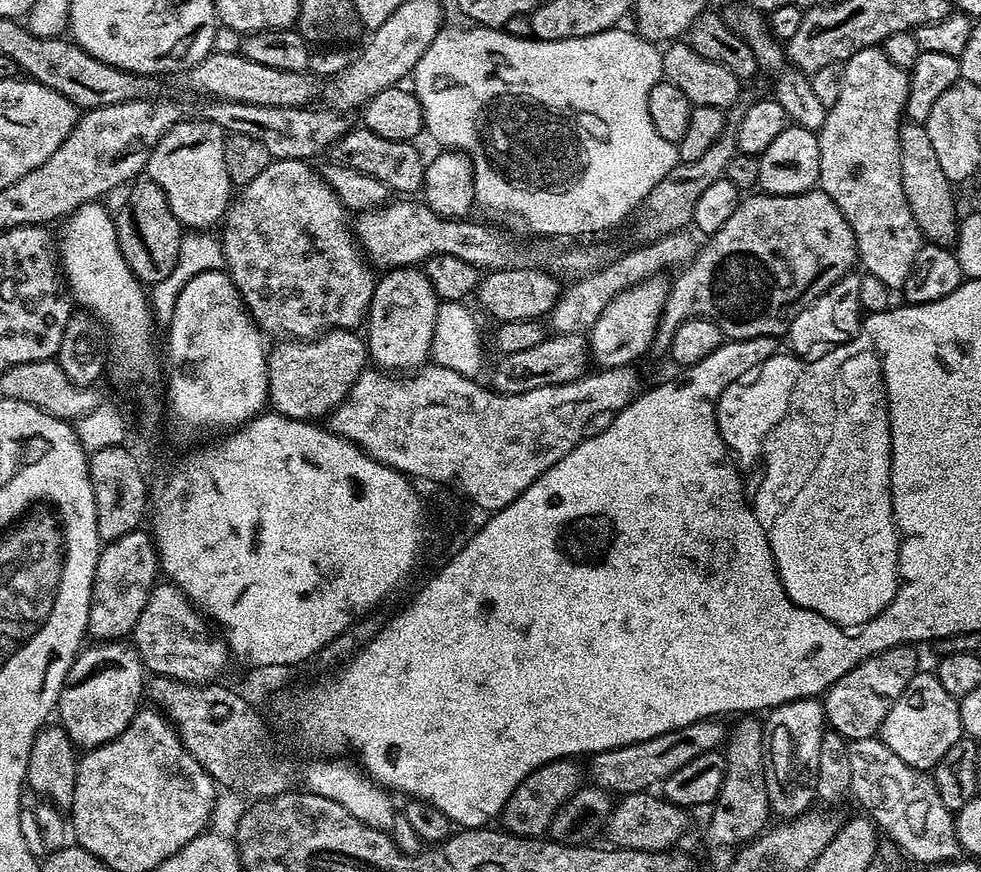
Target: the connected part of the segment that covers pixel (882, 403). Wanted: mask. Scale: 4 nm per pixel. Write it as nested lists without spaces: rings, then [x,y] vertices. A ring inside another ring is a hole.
[[[857,338],[838,346],[838,350],[830,350],[830,354],[822,354],[820,364],[816,364],[816,368],[808,372],[808,380],[800,384],[800,396],[836,396],[836,418],[834,418],[834,424],[826,424],[826,434],[822,434],[820,460],[816,460],[816,468],[800,468],[800,472],[792,472],[792,468],[772,468],[772,480],[764,476],[764,488],[754,488],[750,503],[766,534],[768,544],[772,547],[772,557],[776,563],[776,572],[780,576],[784,593],[800,608],[814,610],[822,614],[822,618],[840,625],[841,628],[856,628],[860,624],[870,622],[878,614],[882,614],[882,610],[886,610],[886,606],[890,606],[890,602],[895,598],[896,587],[900,584],[900,533],[896,530],[896,519],[893,517],[888,520],[888,512],[876,512],[876,504],[892,503],[890,490],[892,439],[888,421],[888,397],[884,395],[884,372],[880,368],[880,356],[876,352],[876,347],[867,338]],[[836,368],[842,368],[838,386],[836,386],[834,374],[830,376],[830,372]]]

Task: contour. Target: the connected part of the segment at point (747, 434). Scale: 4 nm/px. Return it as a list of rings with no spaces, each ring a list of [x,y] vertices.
[[[777,351],[761,365],[754,377],[749,380],[736,381],[726,388],[716,403],[716,425],[723,442],[727,445],[733,461],[744,470],[751,469],[757,453],[760,439],[768,427],[779,419],[780,413],[787,404],[788,392],[792,381],[796,379],[796,356],[790,352]]]

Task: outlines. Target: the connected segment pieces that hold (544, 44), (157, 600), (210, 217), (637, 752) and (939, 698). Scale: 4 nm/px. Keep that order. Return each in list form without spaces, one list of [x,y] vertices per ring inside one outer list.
[[[467,26],[468,28],[448,28],[441,27],[439,34],[434,38],[434,42],[430,42],[430,46],[426,50],[426,54],[422,54],[422,58],[416,64],[414,79],[414,93],[420,100],[421,110],[424,111],[424,122],[426,125],[427,135],[430,134],[440,143],[439,147],[444,150],[455,150],[464,153],[472,162],[472,173],[474,174],[474,186],[476,187],[477,201],[488,208],[493,208],[496,212],[521,212],[524,216],[532,216],[532,228],[536,232],[541,232],[544,236],[580,236],[583,232],[600,232],[603,228],[612,228],[619,220],[624,220],[633,215],[639,208],[641,202],[646,198],[646,194],[650,194],[650,190],[654,190],[654,186],[658,186],[658,182],[662,182],[662,178],[666,178],[666,174],[670,174],[670,170],[674,170],[674,166],[678,163],[677,145],[666,142],[666,138],[662,138],[662,134],[658,134],[658,130],[654,130],[654,122],[650,122],[650,114],[648,113],[648,99],[650,98],[650,90],[654,90],[654,86],[664,75],[664,67],[662,66],[662,52],[653,41],[644,40],[637,36],[635,31],[624,29],[624,26],[608,28],[605,32],[598,34],[590,34],[589,36],[579,36],[578,38],[566,38],[565,40],[533,40],[523,36],[509,36],[507,32],[497,32],[494,28],[482,28],[479,26]]]
[[[160,582],[152,589],[146,606],[140,608],[130,640],[145,669],[151,670],[153,675],[187,684],[210,684],[221,679],[230,661],[227,643],[212,631],[213,625],[181,588],[171,582]]]
[[[181,120],[161,138],[150,154],[147,179],[153,180],[164,191],[174,218],[178,218],[185,229],[211,229],[211,224],[219,225],[228,211],[234,185],[230,174],[226,174],[225,135],[223,128],[209,120]]]
[[[719,719],[699,720],[690,726],[658,734],[646,742],[634,742],[614,750],[597,752],[587,761],[586,776],[597,788],[604,788],[610,794],[627,794],[629,792],[646,792],[660,786],[676,770],[681,770],[691,759],[707,752],[717,751],[725,743],[726,728]]]
[[[917,671],[914,678],[898,694],[894,706],[890,706],[890,714],[882,722],[878,739],[887,748],[894,750],[902,762],[921,770],[931,770],[935,768],[937,762],[962,738],[960,730],[960,706],[957,697],[951,696],[943,688],[942,682],[931,671]]]

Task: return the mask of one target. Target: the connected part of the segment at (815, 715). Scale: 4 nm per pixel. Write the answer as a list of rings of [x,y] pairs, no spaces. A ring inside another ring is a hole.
[[[819,699],[795,700],[771,709],[764,726],[764,773],[771,815],[801,816],[813,807],[818,782],[819,743],[826,729],[824,706]]]

